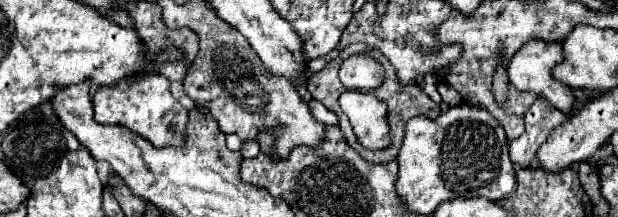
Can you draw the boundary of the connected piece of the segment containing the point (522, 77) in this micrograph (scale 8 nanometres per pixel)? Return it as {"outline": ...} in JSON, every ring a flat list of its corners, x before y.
{"outline":[[528,41,518,53,516,57,512,57,510,67,508,67,508,75,510,75,510,83,514,83,516,89,520,91,532,91,536,95,542,95,544,99,548,99,558,111,562,113,572,113,572,107,576,105,576,95,572,93,572,89,560,81,554,79,552,69,554,65,558,65,560,61,564,61,564,53,562,53,562,43,546,43,546,41]]}

